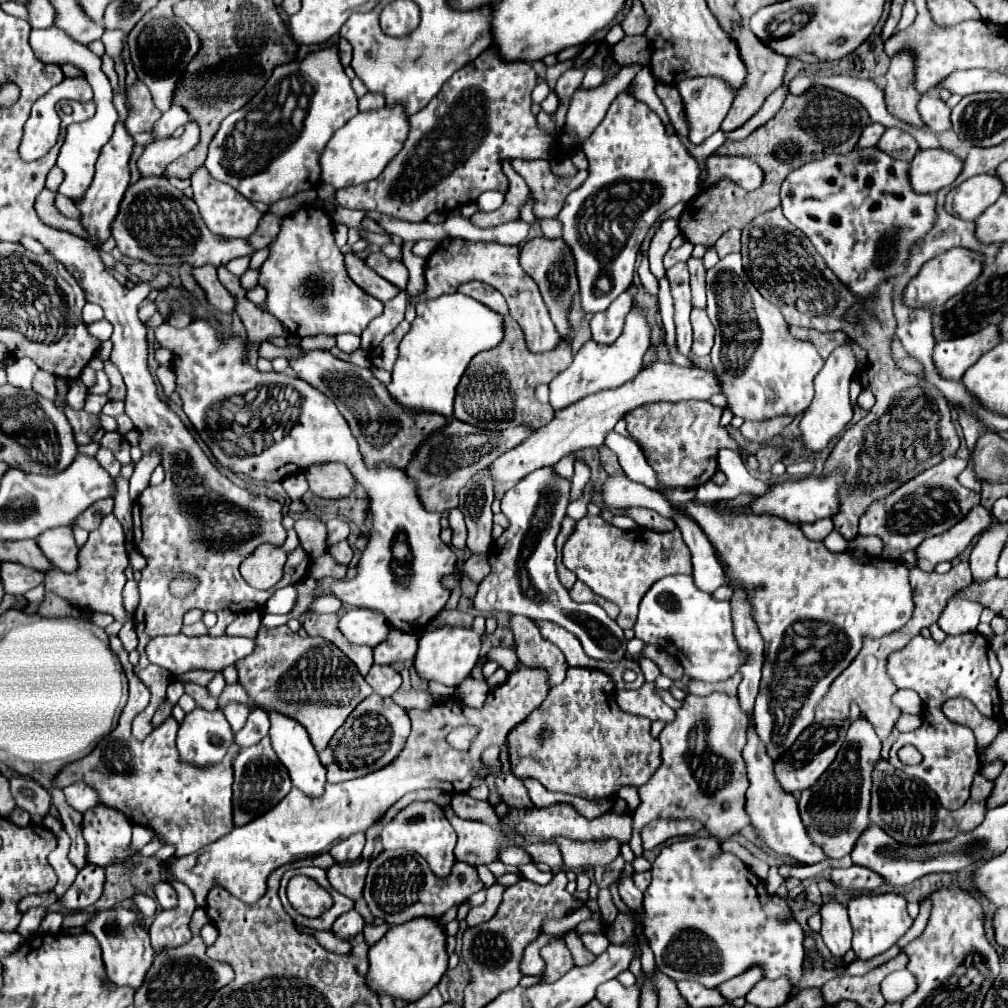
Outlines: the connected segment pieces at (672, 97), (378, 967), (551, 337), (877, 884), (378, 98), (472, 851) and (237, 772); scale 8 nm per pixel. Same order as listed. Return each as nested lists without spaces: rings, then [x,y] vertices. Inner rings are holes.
[[[658,83],[656,85],[656,95],[664,103],[664,107],[666,107],[666,111],[670,115],[670,119],[672,119],[672,125],[676,127],[676,131],[686,135],[688,131],[684,131],[684,119],[680,119],[680,93],[676,91],[676,87]]]
[[[412,919],[412,923],[390,927],[390,931],[370,947],[368,961],[370,967],[366,973],[366,983],[374,993],[386,993],[392,999],[406,1003],[416,1001],[436,987],[448,969],[442,925],[438,925],[436,919]]]
[[[446,239],[440,247],[428,257],[426,273],[424,273],[424,291],[418,295],[410,295],[412,303],[436,299],[440,295],[456,293],[456,289],[466,281],[484,281],[496,287],[510,307],[510,317],[522,327],[526,335],[526,345],[534,353],[546,353],[560,345],[562,337],[556,331],[548,309],[540,297],[536,283],[522,271],[518,263],[518,247],[504,247],[498,243],[472,243],[466,239]]]
[[[852,865],[848,869],[832,869],[830,879],[836,885],[842,885],[848,893],[876,891],[884,885],[884,879],[878,873],[874,873],[872,869],[860,867],[860,865]]]
[[[366,93],[360,101],[358,101],[358,109],[360,111],[376,111],[376,109],[382,109],[386,103],[384,103],[384,97],[382,95],[372,95],[372,93]]]
[[[444,809],[444,811],[454,831],[458,833],[458,845],[454,853],[456,859],[462,863],[468,863],[472,867],[488,865],[498,857],[498,847],[512,843],[510,839],[504,837],[500,829],[492,829],[476,821],[464,821],[456,817],[452,809]]]
[[[264,737],[256,745],[240,751],[236,755],[236,759],[232,761],[232,767],[234,767],[234,799],[232,799],[232,803],[234,803],[236,825],[244,825],[244,823],[252,821],[256,815],[262,815],[264,811],[272,809],[292,789],[288,771],[282,767],[280,759],[276,757],[276,753],[270,745],[270,737]]]

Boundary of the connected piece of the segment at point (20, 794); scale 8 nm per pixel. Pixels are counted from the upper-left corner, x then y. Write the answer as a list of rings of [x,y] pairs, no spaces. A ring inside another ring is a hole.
[[[12,777],[10,789],[16,799],[16,805],[30,813],[32,823],[42,823],[52,805],[50,793],[44,787],[40,787],[34,779],[26,777]]]

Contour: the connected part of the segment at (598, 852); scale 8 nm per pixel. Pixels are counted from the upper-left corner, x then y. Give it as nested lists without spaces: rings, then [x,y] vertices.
[[[556,837],[550,841],[560,847],[562,861],[566,869],[578,867],[606,866],[612,863],[620,853],[621,844],[616,839],[604,843],[590,841],[572,841],[568,837]]]

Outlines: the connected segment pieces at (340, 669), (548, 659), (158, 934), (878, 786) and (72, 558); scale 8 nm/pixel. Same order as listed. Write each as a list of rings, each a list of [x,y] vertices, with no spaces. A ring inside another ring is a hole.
[[[288,625],[272,629],[260,627],[254,651],[238,663],[238,669],[246,671],[246,665],[250,663],[252,687],[250,683],[242,685],[248,695],[244,695],[240,683],[226,685],[218,699],[218,707],[224,707],[228,701],[242,701],[248,703],[250,709],[254,703],[254,707],[262,707],[264,711],[278,711],[288,715],[308,731],[310,741],[318,753],[328,747],[328,741],[346,721],[352,709],[372,693],[372,687],[364,681],[356,665],[334,643],[324,639],[302,639]]]
[[[524,615],[512,617],[512,631],[516,639],[516,653],[526,665],[542,665],[550,673],[550,685],[558,685],[566,677],[568,663],[562,655],[562,651],[542,639],[538,627]]]
[[[172,881],[172,885],[178,891],[178,907],[158,913],[148,929],[152,947],[154,947],[154,955],[160,955],[162,951],[166,951],[170,947],[186,945],[192,939],[188,923],[196,909],[196,903],[194,903],[188,887],[184,887],[182,883],[176,883],[176,881]]]
[[[880,759],[872,769],[872,805],[870,805],[870,821],[878,825],[882,831],[886,831],[892,839],[904,845],[920,847],[920,845],[932,845],[940,841],[954,839],[958,833],[972,831],[986,815],[984,799],[988,797],[988,791],[992,791],[992,781],[988,781],[984,775],[976,773],[974,785],[970,791],[968,803],[974,803],[974,813],[952,813],[944,807],[940,807],[936,795],[930,791],[930,787],[916,779],[906,775],[904,771],[892,767],[886,759]]]
[[[70,527],[44,531],[44,535],[38,537],[38,545],[44,555],[48,555],[48,559],[52,559],[56,567],[60,567],[60,571],[74,573],[78,569],[78,547],[74,543]]]

